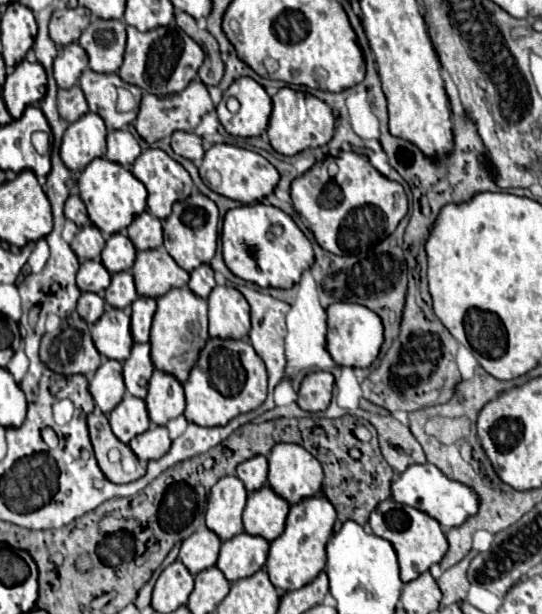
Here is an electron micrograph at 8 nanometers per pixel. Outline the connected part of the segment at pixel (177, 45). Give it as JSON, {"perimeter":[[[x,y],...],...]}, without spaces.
{"perimeter":[[[172,23],[168,27],[156,27],[144,33],[128,25],[126,31],[128,31],[128,43],[124,53],[124,63],[118,69],[118,75],[122,81],[140,87],[142,93],[164,97],[164,95],[174,95],[186,89],[188,83],[196,77],[204,61],[204,51],[178,25]]]}

